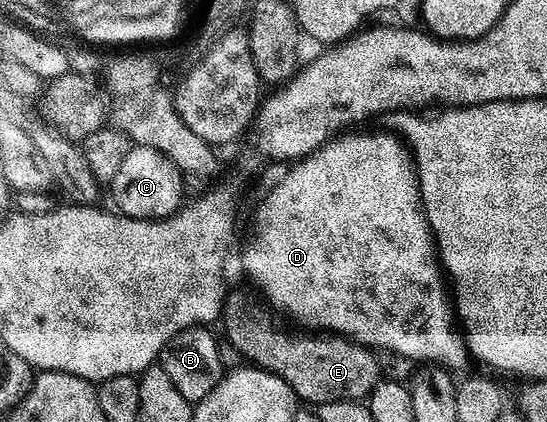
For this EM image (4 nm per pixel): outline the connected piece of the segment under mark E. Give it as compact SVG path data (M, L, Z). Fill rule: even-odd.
M232 292L224 300L222 323L225 327L224 338L237 348L244 360L264 371L272 371L275 375L279 375L293 389L296 398L306 404L362 402L370 396L372 390L382 380L382 364L372 350L333 335L323 335L321 339L297 338L290 337L283 331L275 331L266 313L241 293Z

